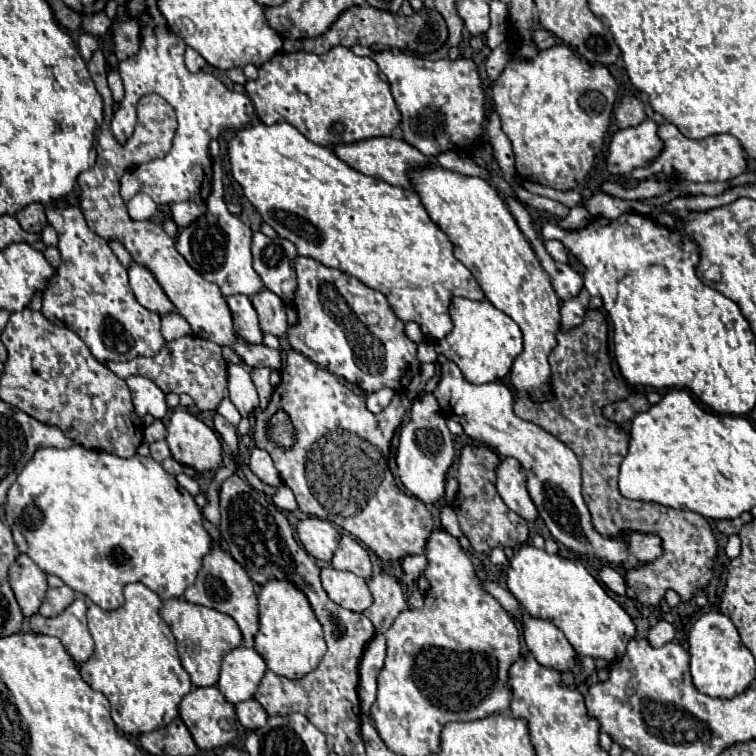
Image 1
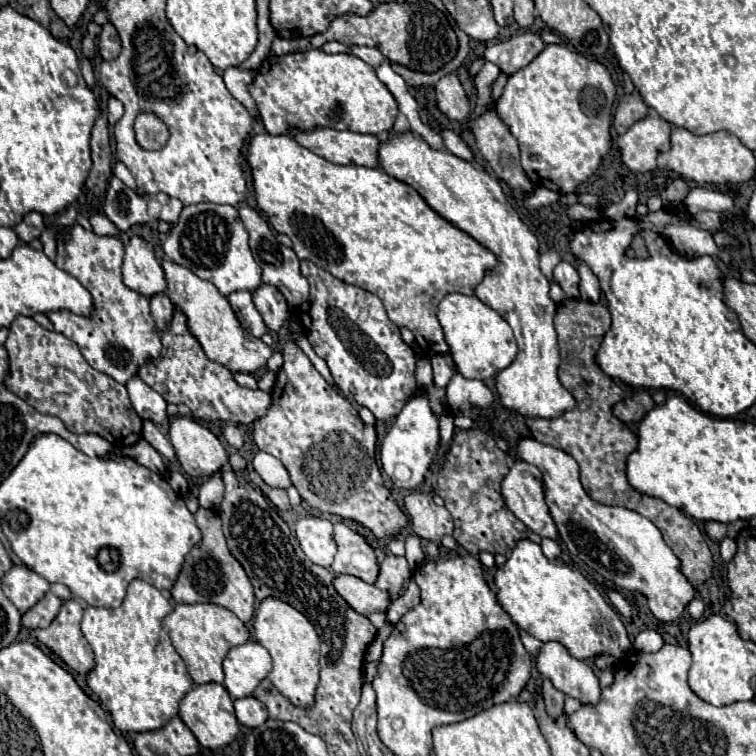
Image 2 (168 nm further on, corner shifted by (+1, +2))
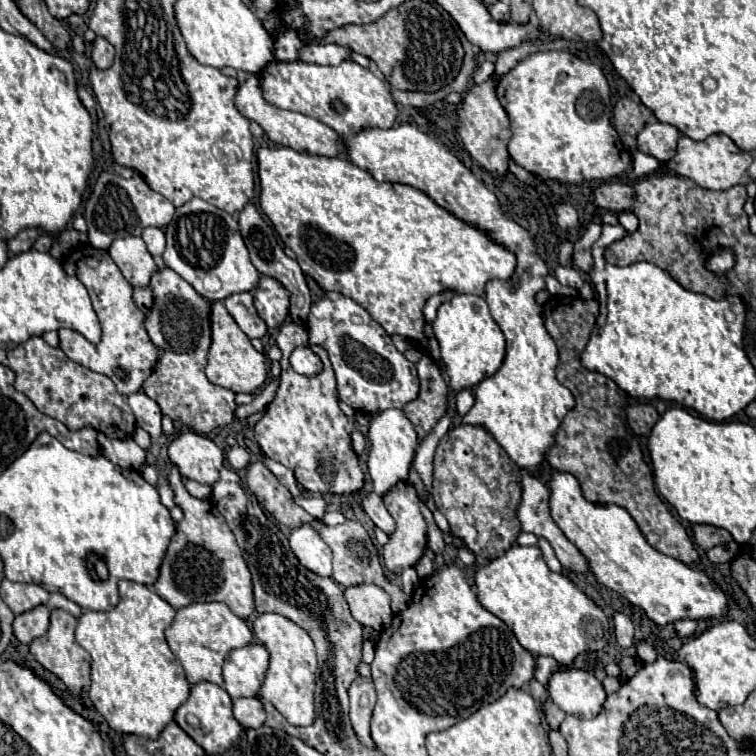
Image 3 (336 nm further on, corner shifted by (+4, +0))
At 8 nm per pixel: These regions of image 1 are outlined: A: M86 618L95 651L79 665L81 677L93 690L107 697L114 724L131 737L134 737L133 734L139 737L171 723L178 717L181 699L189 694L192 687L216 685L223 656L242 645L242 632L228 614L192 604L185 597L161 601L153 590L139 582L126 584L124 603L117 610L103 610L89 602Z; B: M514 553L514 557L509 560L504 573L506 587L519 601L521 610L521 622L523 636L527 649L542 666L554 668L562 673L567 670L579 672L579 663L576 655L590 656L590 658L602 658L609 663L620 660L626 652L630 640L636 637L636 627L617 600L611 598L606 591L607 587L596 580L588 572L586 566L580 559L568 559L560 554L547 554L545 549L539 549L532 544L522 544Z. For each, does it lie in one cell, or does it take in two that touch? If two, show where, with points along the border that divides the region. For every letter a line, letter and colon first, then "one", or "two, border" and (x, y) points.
A: two, border (162, 601), (158, 613), (172, 633), (180, 664), (188, 675), (192, 686)
B: two, border (522, 609), (533, 616), (548, 619), (560, 630), (576, 654)

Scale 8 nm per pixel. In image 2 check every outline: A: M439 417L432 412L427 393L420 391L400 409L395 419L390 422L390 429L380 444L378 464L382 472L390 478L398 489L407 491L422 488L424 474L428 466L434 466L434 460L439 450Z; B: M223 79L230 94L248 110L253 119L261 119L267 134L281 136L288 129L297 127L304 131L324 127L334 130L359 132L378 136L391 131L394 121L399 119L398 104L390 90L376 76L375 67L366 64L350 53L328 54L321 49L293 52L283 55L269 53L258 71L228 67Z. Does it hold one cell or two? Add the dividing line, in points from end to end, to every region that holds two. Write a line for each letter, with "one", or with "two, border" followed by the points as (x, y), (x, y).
A: one
B: two, border (257, 71), (248, 90), (257, 108), (259, 118)

